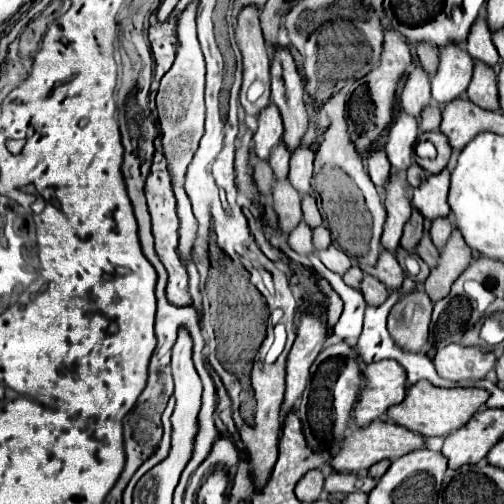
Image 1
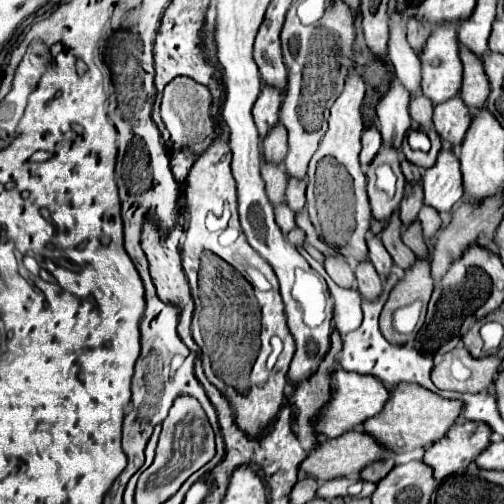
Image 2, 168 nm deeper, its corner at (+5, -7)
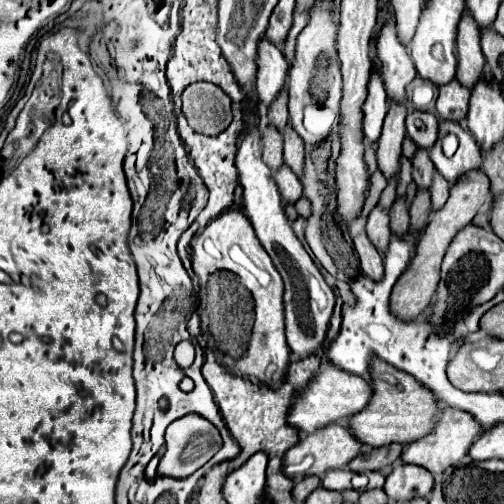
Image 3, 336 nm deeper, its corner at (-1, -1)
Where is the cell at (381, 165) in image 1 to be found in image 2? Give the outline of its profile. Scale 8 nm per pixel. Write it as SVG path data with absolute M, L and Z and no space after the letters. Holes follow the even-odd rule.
M376 125L368 127L364 133L362 133L362 153L360 153L360 163L362 165L368 165L374 155L380 151L382 147L382 137L380 137L380 131Z

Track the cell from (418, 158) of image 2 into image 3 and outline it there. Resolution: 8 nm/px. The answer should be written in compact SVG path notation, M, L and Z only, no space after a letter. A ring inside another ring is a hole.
M414 111L406 117L406 133L407 136L420 147L420 149L430 149L436 139L438 139L438 117L434 113L428 111ZM414 119L422 119L426 123L424 131L418 131L414 127Z

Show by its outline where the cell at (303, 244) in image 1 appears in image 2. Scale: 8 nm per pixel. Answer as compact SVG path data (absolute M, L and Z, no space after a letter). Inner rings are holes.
M282 201L282 207L276 207L276 223L280 225L284 235L288 235L288 231L292 231L296 227L296 223L294 223L294 211L290 211L286 201Z

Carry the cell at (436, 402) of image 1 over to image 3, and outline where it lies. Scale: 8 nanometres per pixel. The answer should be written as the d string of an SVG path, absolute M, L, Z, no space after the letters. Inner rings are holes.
M372 361L372 385L374 385L374 397L362 409L356 413L356 417L350 419L348 427L352 429L352 435L372 447L384 447L390 443L408 445L412 441L418 441L424 437L424 433L432 433L436 419L440 417L440 403L434 393L428 391L428 387L420 385L412 375L394 369L392 365L384 361ZM386 379L394 379L394 383L388 383Z

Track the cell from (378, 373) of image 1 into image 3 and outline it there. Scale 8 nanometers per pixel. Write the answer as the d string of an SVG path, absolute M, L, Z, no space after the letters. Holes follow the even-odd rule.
M324 361L320 371L316 373L316 377L312 379L312 383L306 385L296 395L292 409L290 409L290 415L288 415L288 423L304 433L314 433L330 423L350 419L352 415L356 415L358 411L362 411L368 405L372 395L374 395L374 389L372 389L370 381L362 379L360 375L338 369L336 365Z

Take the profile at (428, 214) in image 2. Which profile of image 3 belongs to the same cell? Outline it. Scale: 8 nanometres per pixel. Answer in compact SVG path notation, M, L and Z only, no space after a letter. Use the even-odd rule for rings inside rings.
M434 173L434 181L432 181L432 187L430 187L430 197L432 197L432 209L434 211L438 211L446 203L448 191L450 191L450 187L444 183L444 179L438 173Z

